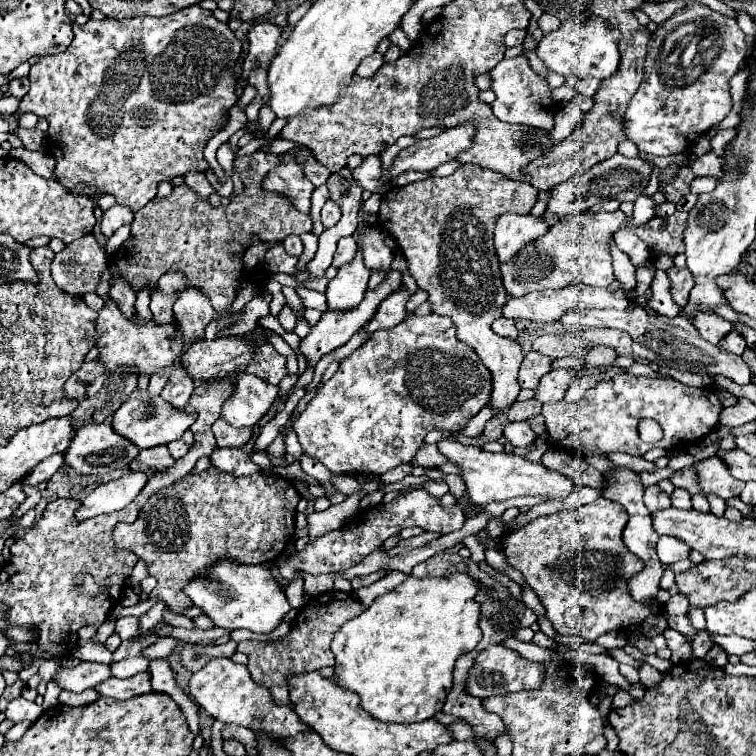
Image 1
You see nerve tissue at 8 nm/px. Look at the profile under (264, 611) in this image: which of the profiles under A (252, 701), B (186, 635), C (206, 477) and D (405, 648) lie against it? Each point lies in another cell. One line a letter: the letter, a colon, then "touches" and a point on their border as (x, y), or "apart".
A: apart
B: touches (221, 627)
C: touches (211, 567)
D: apart

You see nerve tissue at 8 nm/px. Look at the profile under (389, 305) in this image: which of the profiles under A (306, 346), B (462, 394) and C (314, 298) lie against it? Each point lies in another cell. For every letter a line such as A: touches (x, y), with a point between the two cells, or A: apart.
A: touches (380, 303)
B: touches (389, 328)
C: apart

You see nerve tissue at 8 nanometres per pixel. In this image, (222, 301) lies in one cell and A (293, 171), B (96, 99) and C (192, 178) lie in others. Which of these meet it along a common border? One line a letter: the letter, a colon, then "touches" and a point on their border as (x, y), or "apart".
A: touches (278, 191)
B: touches (145, 204)
C: touches (194, 191)

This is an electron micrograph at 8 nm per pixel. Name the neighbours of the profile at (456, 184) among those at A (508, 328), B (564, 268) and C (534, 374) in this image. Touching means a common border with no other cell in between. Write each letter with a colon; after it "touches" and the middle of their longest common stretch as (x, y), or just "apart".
A: touches (498, 333)
B: touches (502, 281)
C: touches (518, 372)

